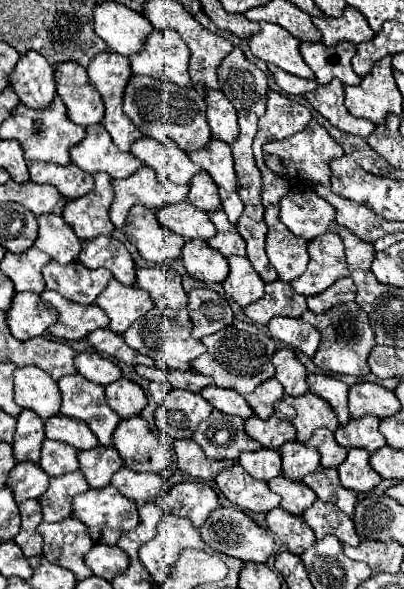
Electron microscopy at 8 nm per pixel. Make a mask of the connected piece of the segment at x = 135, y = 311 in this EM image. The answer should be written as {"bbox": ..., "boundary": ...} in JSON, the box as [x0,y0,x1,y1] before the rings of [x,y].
{"bbox":[96,278,152,334],"boundary":[[[116,278],[108,282],[104,292],[98,294],[96,302],[110,316],[110,330],[124,334],[134,320],[144,316],[152,306],[152,298],[146,290],[138,286],[124,286]]]}

